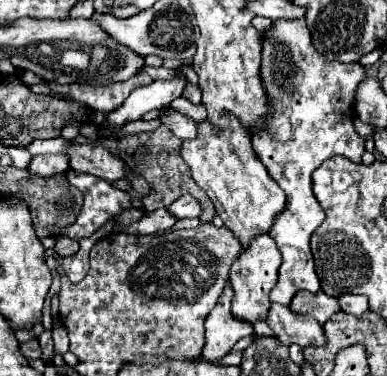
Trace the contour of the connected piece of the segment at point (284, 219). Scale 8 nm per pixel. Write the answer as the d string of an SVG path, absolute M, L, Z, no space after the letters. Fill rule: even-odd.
M295 19L275 21L271 33L263 35L261 77L267 87L271 111L265 119L267 129L251 133L251 139L257 157L287 195L287 209L275 219L269 235L283 255L279 281L271 291L271 301L289 307L297 291L317 293L321 289L309 249L309 237L323 223L325 213L311 191L311 173L333 155L361 163L365 139L359 137L353 127L351 105L355 89L367 73L359 63L327 61L313 47L305 21Z

